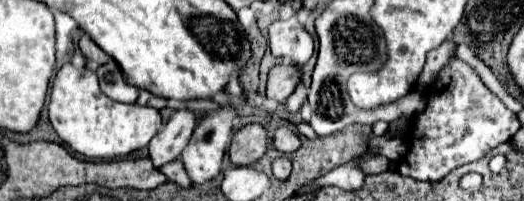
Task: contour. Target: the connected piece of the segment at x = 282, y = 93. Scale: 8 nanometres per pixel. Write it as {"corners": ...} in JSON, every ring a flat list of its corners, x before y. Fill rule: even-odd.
{"corners":[[275,65,267,79,267,97,273,101,285,101,301,83,301,69,297,65]]}

